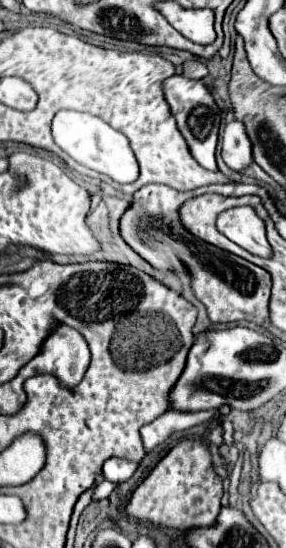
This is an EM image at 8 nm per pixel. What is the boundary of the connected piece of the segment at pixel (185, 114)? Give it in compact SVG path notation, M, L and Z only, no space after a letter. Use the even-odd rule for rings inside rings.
M172 75L164 83L164 97L172 109L172 115L176 117L178 129L188 141L188 147L196 161L206 167L206 169L218 169L216 167L216 145L218 145L218 131L220 131L220 121L222 113L210 93L210 89L202 81L188 79L184 75Z

